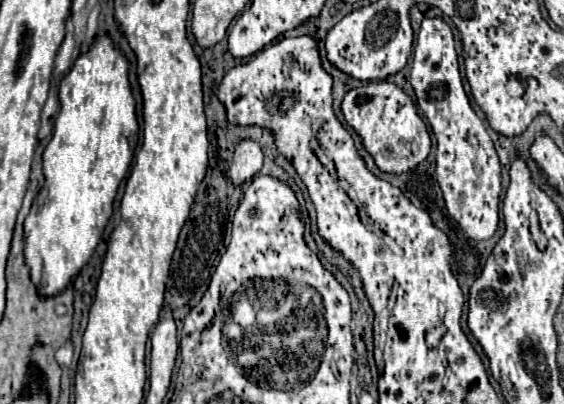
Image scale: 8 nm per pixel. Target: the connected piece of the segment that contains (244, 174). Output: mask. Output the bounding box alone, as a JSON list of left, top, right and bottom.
[228,140,264,186]

